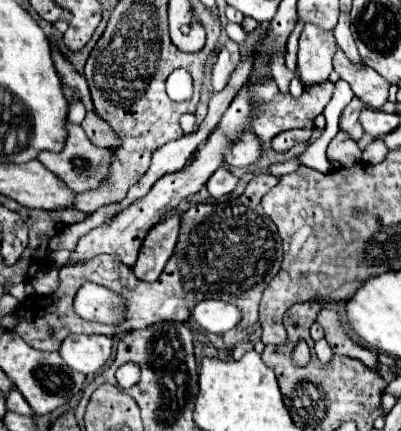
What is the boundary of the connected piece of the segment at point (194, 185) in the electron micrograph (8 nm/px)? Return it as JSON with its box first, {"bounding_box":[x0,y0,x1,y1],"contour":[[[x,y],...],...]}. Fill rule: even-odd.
{"bounding_box":[68,77,278,267],"contour":[[[252,77],[250,83],[244,85],[244,89],[240,91],[240,95],[230,103],[230,107],[228,107],[226,115],[222,117],[218,129],[208,137],[208,141],[204,143],[204,147],[194,153],[192,163],[186,165],[184,169],[180,169],[178,173],[164,175],[164,177],[150,189],[150,193],[148,193],[144,199],[132,203],[132,205],[126,207],[124,211],[120,211],[120,213],[116,213],[112,219],[108,219],[104,225],[92,229],[92,231],[86,233],[84,237],[80,237],[80,241],[78,241],[76,249],[72,251],[68,263],[86,263],[86,261],[94,259],[94,257],[100,255],[100,253],[110,253],[110,255],[116,255],[124,265],[132,267],[132,265],[136,263],[138,249],[140,249],[140,245],[142,245],[146,233],[148,233],[162,217],[166,217],[170,211],[174,211],[174,209],[180,205],[182,199],[186,199],[188,195],[198,193],[198,191],[206,185],[206,181],[210,179],[210,175],[220,167],[226,149],[230,149],[230,143],[236,139],[236,135],[240,133],[240,129],[244,129],[246,125],[250,127],[250,115],[252,115],[252,111],[250,111],[250,109],[252,109],[252,107],[250,107],[250,99],[252,99],[252,97],[256,97],[256,99],[260,97],[260,101],[270,101],[270,99],[274,97],[274,93],[278,93],[278,87],[276,87],[276,83],[274,83],[272,79],[268,79],[268,81],[264,81],[264,83],[256,83],[254,77]]]}

